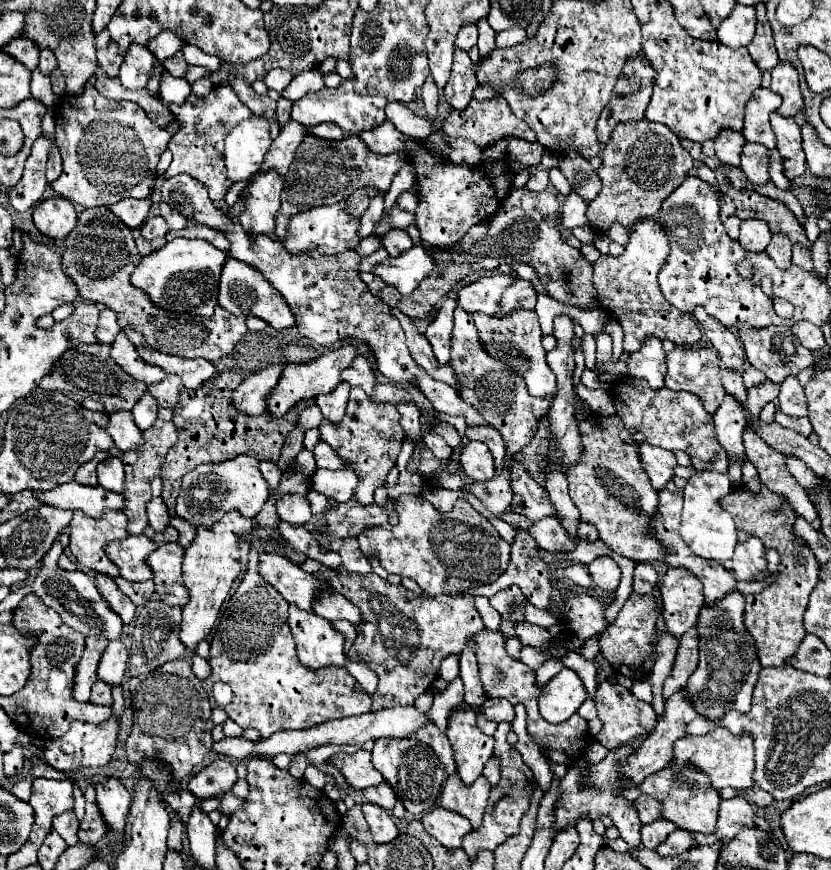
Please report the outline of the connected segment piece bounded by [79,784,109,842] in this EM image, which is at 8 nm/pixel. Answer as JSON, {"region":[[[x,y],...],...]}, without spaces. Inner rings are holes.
{"region":[[[91,784],[85,790],[85,800],[87,800],[87,810],[85,810],[85,816],[81,820],[79,840],[81,842],[101,842],[107,836],[109,826],[99,812],[99,804],[95,800],[95,788]]]}

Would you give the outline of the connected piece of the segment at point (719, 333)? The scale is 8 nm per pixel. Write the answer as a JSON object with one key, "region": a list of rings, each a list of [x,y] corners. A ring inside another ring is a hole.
{"region":[[[701,306],[695,308],[695,318],[701,324],[703,334],[711,340],[713,350],[719,354],[721,366],[737,370],[737,372],[747,370],[749,362],[747,362],[747,356],[739,338],[731,330],[727,330],[723,324],[719,324],[719,320],[707,316]]]}

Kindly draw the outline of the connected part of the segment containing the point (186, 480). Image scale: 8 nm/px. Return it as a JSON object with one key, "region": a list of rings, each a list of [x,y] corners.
{"region":[[[255,452],[241,454],[233,460],[227,460],[223,464],[201,464],[199,468],[191,470],[187,476],[183,476],[183,486],[177,500],[177,516],[197,526],[211,526],[223,512],[239,510],[243,516],[255,516],[259,508],[265,504],[269,496],[269,484],[261,476],[259,470],[259,458]]]}

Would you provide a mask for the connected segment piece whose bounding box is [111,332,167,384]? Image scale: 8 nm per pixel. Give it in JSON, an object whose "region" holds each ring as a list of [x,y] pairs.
{"region":[[[119,332],[119,336],[115,338],[113,346],[111,346],[111,358],[123,368],[127,370],[127,374],[131,374],[135,380],[141,380],[145,384],[157,384],[165,378],[165,370],[157,368],[149,362],[145,362],[137,348],[129,342],[129,338],[125,336],[125,332]]]}

